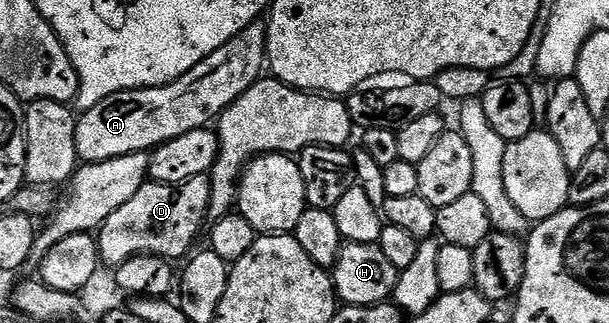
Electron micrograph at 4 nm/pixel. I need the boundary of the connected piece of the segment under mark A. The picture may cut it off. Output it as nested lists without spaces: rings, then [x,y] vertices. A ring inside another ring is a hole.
[[[263,21],[252,22],[241,34],[234,36],[218,52],[206,56],[186,76],[174,80],[165,86],[155,86],[145,90],[127,90],[118,92],[114,96],[106,96],[94,108],[83,111],[76,120],[76,147],[80,162],[87,164],[89,162],[105,162],[114,160],[118,156],[130,156],[131,154],[143,154],[151,151],[153,148],[174,140],[178,136],[186,136],[186,132],[194,132],[211,127],[219,119],[221,112],[246,88],[250,88],[254,83],[260,81],[266,70],[266,59],[268,56],[268,27]]]

